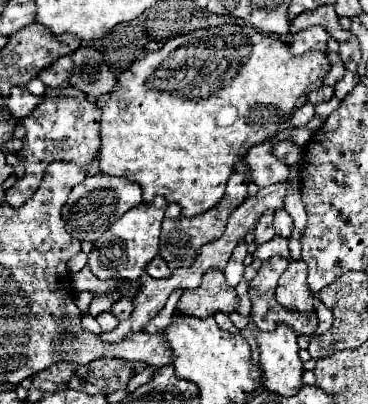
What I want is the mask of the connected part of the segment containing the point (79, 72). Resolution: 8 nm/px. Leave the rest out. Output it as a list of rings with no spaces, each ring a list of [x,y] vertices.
[[[82,46],[78,48],[78,52],[72,54],[72,58],[74,58],[74,76],[70,78],[70,84],[74,88],[94,98],[114,88],[116,78],[96,50]]]

